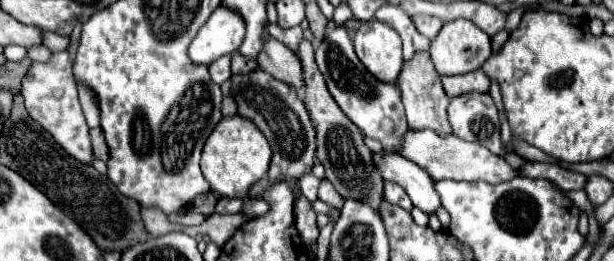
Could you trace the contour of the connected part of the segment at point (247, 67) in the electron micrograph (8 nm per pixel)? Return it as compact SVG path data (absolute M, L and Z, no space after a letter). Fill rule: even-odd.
M234 55L232 57L232 75L246 75L246 73L252 73L258 65L254 61L248 61L240 55Z

